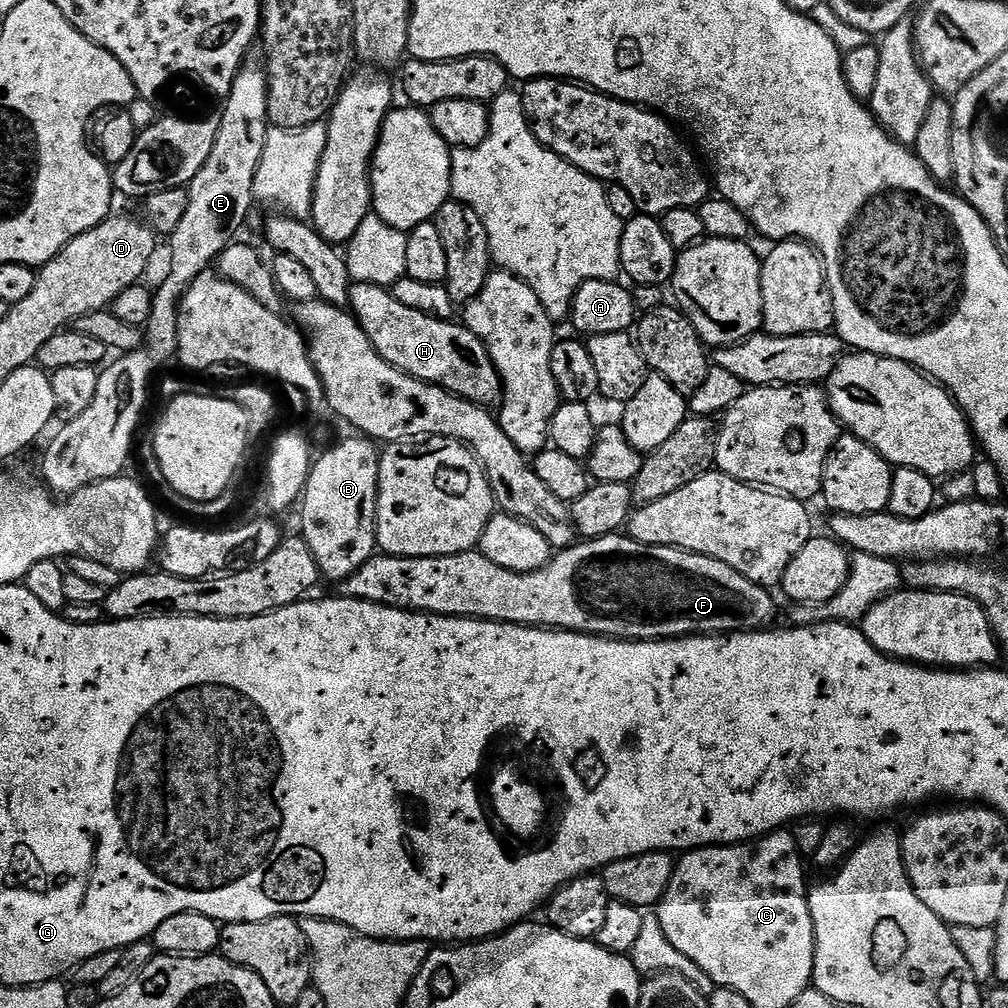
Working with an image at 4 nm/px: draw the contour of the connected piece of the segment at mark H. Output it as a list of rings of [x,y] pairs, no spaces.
[[[353,283],[352,289],[348,292],[348,308],[378,350],[378,354],[386,358],[390,366],[419,380],[441,385],[449,392],[475,404],[496,406],[501,403],[504,384],[500,380],[498,370],[484,343],[470,329],[464,327],[463,323],[439,320],[430,314],[422,314],[422,310],[410,310],[410,306],[402,306],[402,302],[398,302],[398,298],[394,298],[387,287],[374,284]]]

